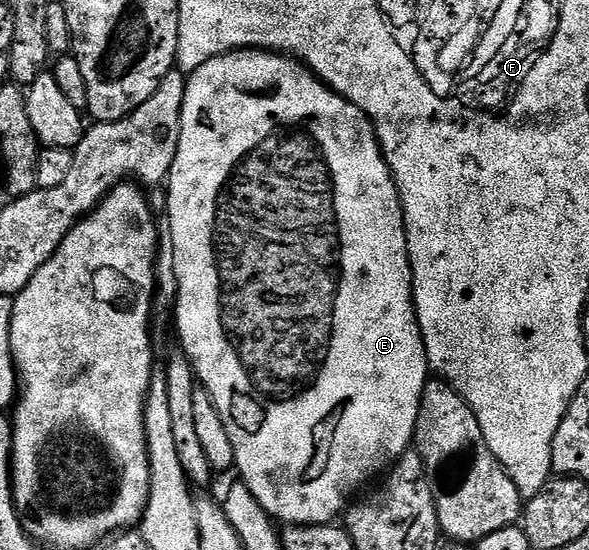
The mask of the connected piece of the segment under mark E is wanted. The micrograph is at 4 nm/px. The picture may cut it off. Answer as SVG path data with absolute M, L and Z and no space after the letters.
M237 50L228 52L225 56L215 56L206 61L198 70L187 77L188 85L182 102L182 134L178 138L178 154L174 158L174 166L166 181L168 188L168 228L172 231L172 268L176 271L176 332L180 335L179 347L192 364L199 387L208 393L214 402L222 424L226 426L226 434L230 434L230 442L234 445L234 468L239 479L249 487L251 494L258 500L262 509L266 510L272 519L281 525L289 524L330 524L349 507L352 495L363 484L368 484L376 475L387 473L400 456L409 451L416 435L418 410L422 402L424 388L430 379L430 369L426 350L422 342L422 330L418 326L416 306L412 297L412 263L408 257L406 242L406 226L404 211L396 183L392 177L392 168L386 162L384 151L376 137L372 121L358 106L354 106L337 92L333 92L323 80L298 60L291 59L278 52L263 50Z

